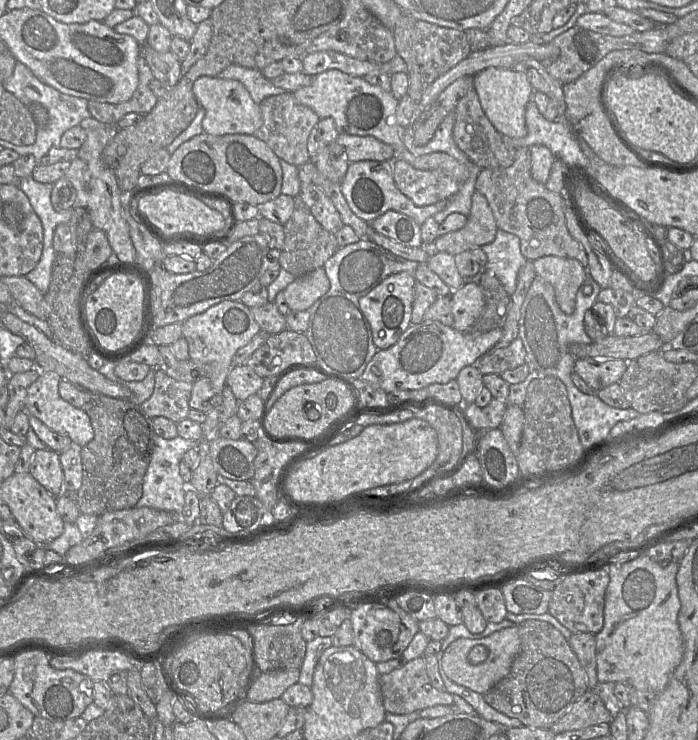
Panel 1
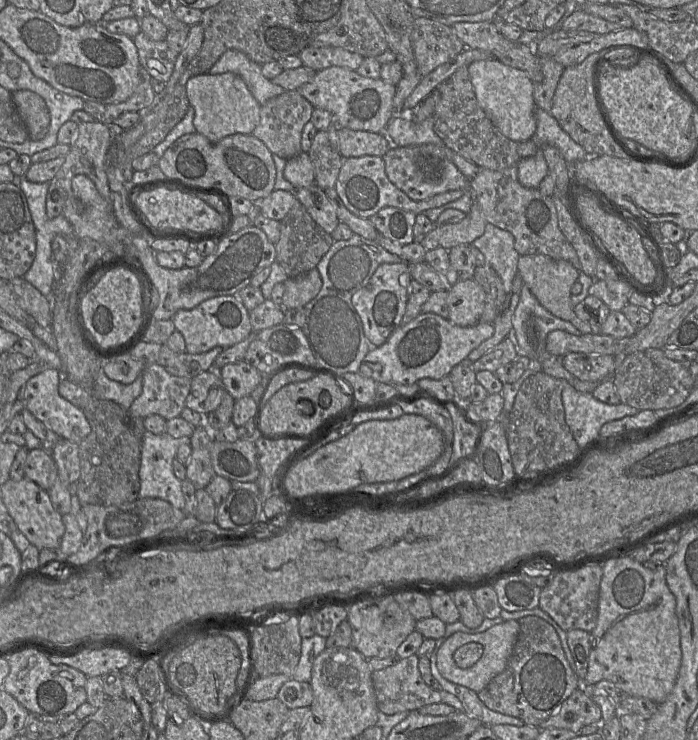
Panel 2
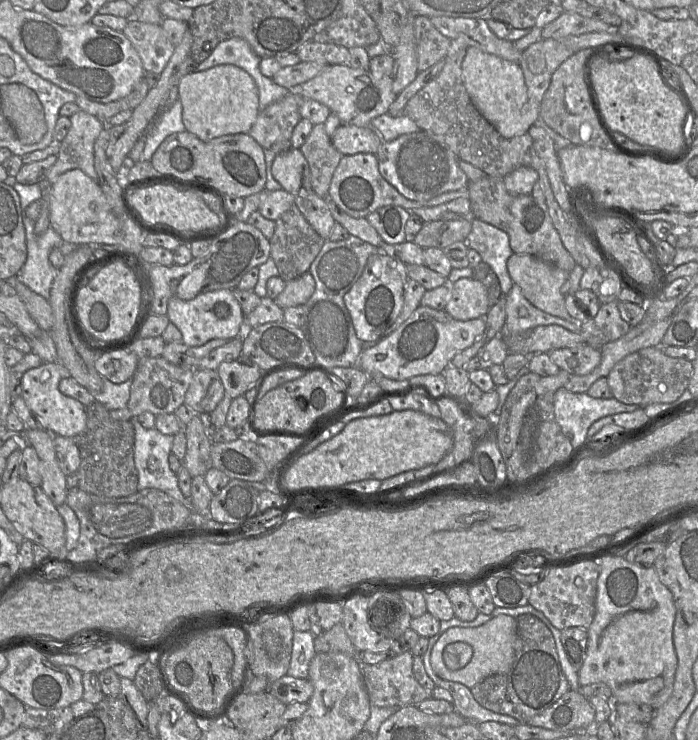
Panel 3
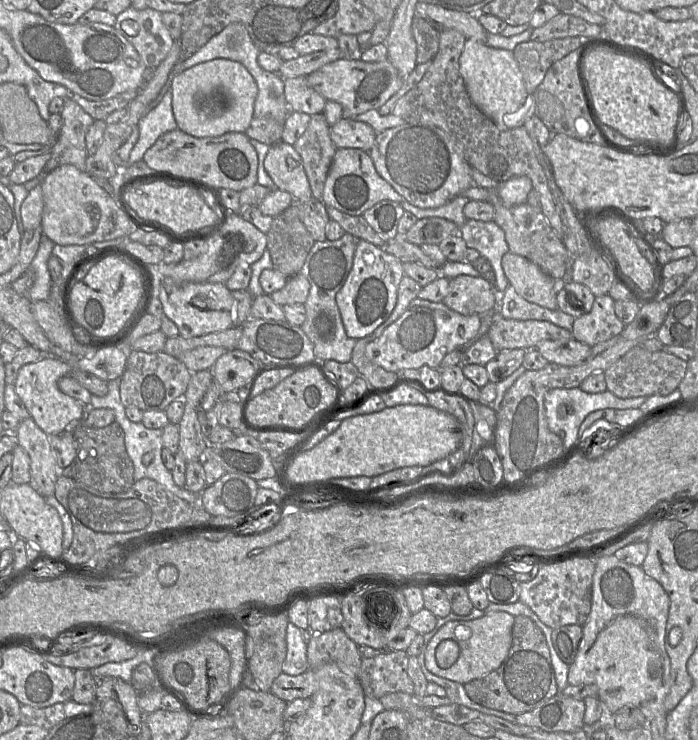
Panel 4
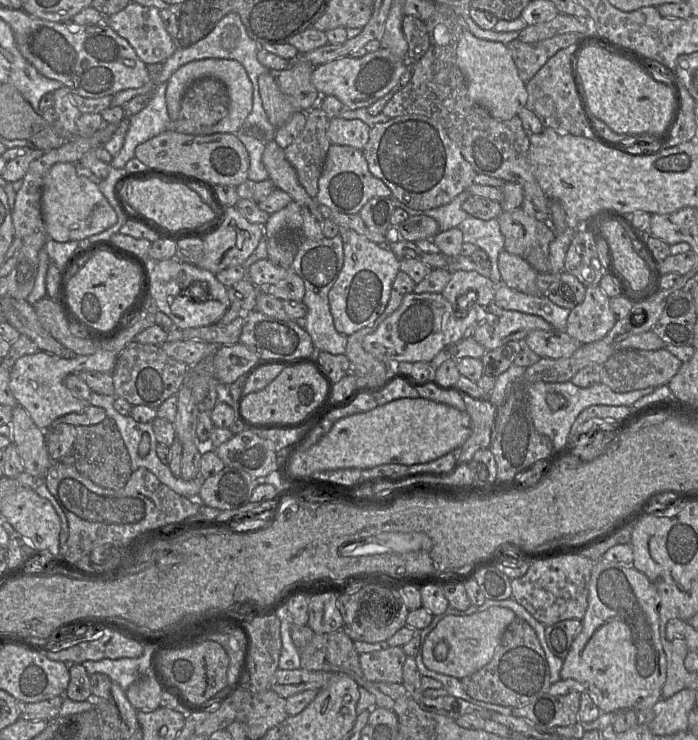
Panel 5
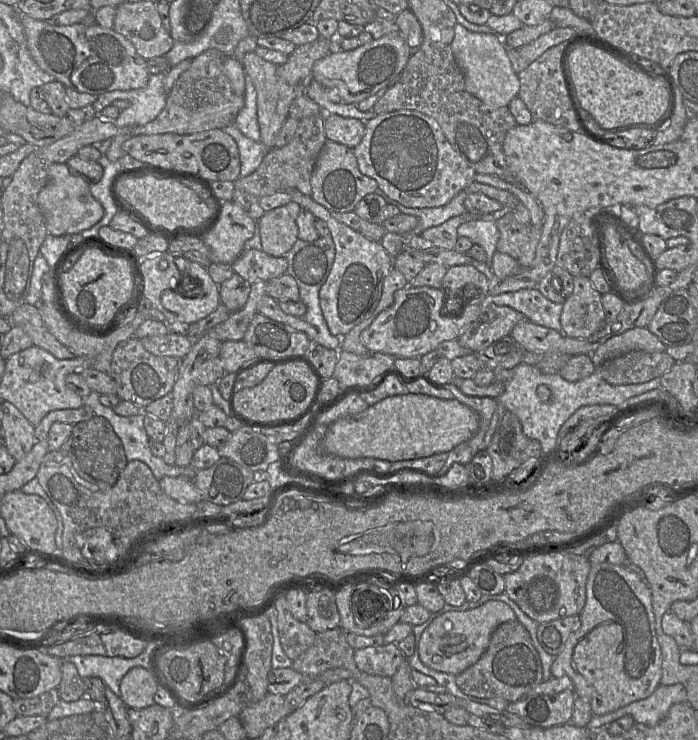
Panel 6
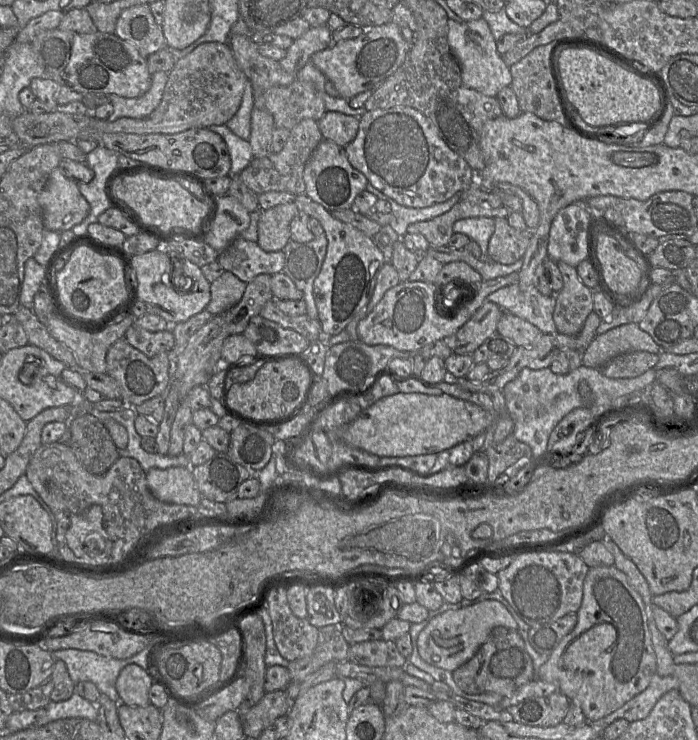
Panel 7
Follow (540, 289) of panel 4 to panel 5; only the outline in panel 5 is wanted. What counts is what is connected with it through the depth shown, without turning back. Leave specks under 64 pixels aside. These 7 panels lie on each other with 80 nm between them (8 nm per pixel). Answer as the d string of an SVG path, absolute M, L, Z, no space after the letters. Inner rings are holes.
M505 250L498 256L498 269L503 284L524 294L538 295L538 272L523 258Z

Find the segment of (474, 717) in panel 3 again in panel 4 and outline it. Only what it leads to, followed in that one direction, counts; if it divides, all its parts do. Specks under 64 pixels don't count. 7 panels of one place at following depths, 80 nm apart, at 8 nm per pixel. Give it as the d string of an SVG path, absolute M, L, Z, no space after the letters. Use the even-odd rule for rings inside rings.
M424 645L422 646L422 650L417 657L419 665L421 667L421 670L425 678L428 680L428 682L434 682L438 684L439 686L441 686L442 688L444 688L447 692L447 697L451 703L459 704L462 706L468 707L470 709L482 712L484 714L498 716L500 718L508 720L511 723L517 723L516 722L517 715L509 714L509 713L499 711L499 710L494 710L494 709L482 706L478 703L475 703L468 697L463 684L436 676L433 673L431 673L426 668L426 665L425 665L425 652L426 652L426 648Z

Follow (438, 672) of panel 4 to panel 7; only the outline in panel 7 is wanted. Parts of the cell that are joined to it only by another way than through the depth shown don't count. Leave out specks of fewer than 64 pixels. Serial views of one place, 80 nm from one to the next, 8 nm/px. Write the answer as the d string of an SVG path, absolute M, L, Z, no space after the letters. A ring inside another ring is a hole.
M486 600L457 610L447 610L431 618L419 633L417 651L427 664L453 672L477 653L490 632L498 626L518 629L511 613L497 600Z

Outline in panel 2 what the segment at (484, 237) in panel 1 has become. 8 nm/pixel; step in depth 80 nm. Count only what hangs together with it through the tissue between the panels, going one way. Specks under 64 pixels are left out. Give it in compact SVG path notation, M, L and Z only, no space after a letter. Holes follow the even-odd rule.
M472 203L470 212L465 218L455 224L435 226L420 244L428 250L445 248L465 244L472 245L473 241L483 235L487 221L477 203Z

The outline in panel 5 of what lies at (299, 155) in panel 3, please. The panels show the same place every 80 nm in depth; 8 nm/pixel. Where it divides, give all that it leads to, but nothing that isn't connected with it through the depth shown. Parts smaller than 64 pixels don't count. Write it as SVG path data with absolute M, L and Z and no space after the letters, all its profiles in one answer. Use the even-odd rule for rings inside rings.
M274 140L266 143L262 163L275 188L288 193L293 201L300 206L319 206L317 201L309 196L300 184L296 170L285 157L284 148L280 147Z

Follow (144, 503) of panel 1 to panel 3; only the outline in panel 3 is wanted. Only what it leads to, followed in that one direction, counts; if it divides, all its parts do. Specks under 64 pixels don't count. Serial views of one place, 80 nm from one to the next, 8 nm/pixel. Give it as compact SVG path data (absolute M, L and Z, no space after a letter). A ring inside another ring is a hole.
M133 418L135 431L134 462L138 472L137 489L155 488L176 499L183 505L191 506L178 485L177 474L169 467L174 435L162 434L157 429L146 429Z

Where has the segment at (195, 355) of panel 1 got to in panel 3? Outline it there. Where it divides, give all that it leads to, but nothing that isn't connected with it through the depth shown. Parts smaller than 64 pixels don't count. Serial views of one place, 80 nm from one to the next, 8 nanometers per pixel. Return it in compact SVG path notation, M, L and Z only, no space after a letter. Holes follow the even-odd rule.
M221 289L198 294L191 300L171 297L166 316L181 332L182 341L188 346L201 346L216 338L233 339L242 335L246 317L232 290Z

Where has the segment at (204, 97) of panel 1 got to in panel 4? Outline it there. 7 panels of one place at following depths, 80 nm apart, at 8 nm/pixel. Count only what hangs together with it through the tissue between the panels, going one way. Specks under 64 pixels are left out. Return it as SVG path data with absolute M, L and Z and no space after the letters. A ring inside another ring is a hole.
M217 58L196 64L183 70L171 81L172 110L177 126L194 137L217 137L228 132L245 133L254 117L254 103L258 87L253 76L241 63ZM219 91L224 98L224 107L216 115L209 115L199 107L201 97Z

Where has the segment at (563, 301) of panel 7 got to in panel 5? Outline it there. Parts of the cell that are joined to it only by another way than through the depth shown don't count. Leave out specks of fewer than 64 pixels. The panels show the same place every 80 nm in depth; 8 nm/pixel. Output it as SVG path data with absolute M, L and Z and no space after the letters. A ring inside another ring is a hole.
M587 286L582 303L569 312L565 332L581 344L601 340L617 322L609 301L599 286Z

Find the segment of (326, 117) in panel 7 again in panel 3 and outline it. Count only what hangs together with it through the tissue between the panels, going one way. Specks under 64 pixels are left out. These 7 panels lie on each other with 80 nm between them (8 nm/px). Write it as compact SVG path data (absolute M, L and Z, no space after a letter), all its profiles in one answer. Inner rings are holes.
M343 123L331 136L333 146L342 155L376 154L383 141L381 136L370 126L359 127Z

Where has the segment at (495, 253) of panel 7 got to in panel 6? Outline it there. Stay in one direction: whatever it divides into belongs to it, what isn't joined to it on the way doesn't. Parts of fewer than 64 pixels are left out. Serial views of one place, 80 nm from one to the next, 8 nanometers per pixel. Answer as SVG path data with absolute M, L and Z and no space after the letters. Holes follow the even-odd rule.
M507 212L496 222L499 230L497 251L510 255L521 267L531 268L541 237L541 227L519 223L513 212Z

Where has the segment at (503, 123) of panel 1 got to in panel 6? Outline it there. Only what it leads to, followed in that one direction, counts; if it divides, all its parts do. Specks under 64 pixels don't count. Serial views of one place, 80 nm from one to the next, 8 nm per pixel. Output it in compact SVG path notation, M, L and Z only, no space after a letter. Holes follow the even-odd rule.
M456 23L454 27L454 32L455 34L451 43L451 49L455 61L463 74L466 91L488 106L508 107L510 101L518 96L520 81L518 74L514 71L507 55L504 42L495 34L471 32L458 23Z

